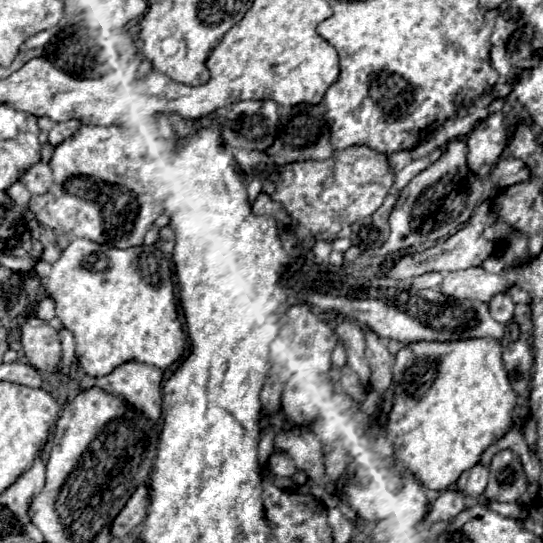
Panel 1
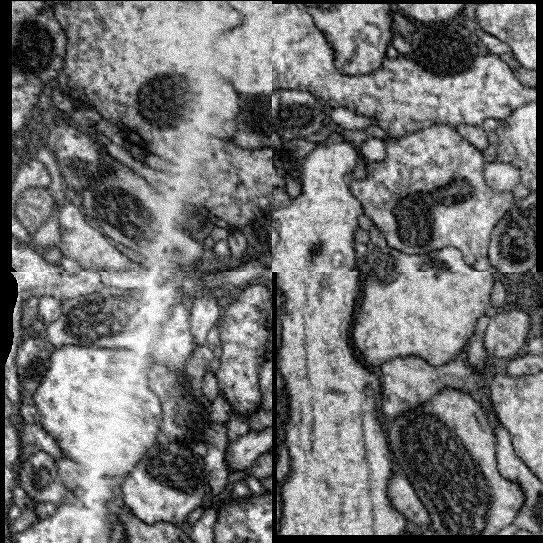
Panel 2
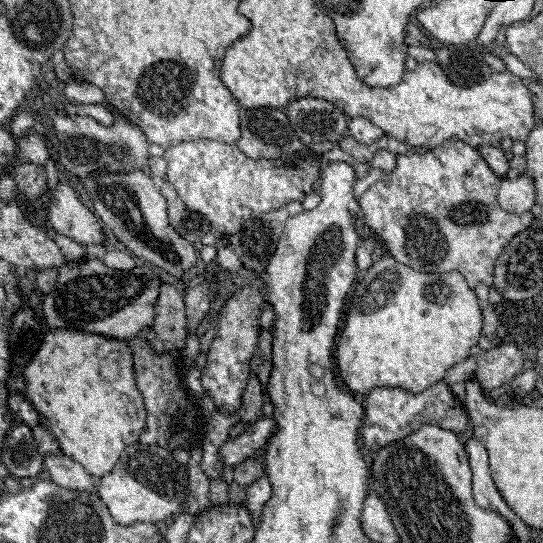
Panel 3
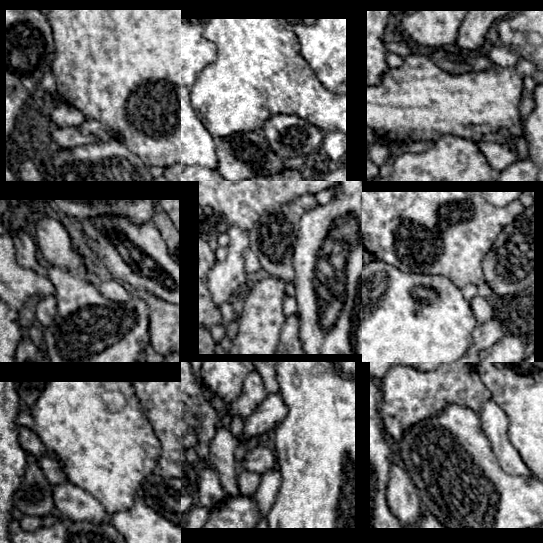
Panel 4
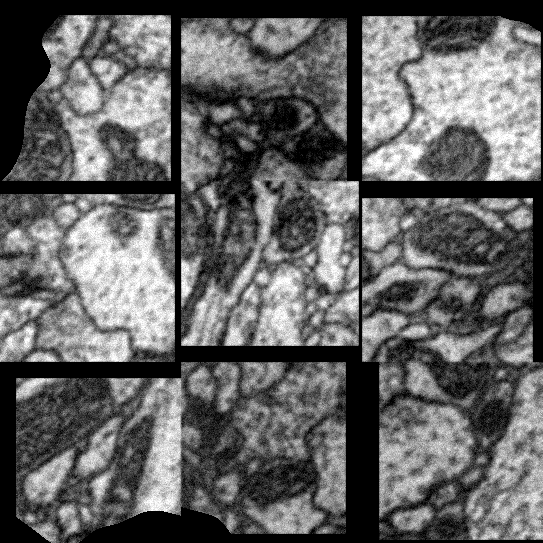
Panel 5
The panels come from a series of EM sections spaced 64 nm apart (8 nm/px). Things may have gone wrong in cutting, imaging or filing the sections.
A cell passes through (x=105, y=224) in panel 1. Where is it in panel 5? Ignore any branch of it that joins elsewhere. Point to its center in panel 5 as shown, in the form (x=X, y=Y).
(x=148, y=147)

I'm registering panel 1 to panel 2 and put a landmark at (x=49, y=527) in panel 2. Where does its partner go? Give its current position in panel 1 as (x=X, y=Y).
(x=501, y=527)

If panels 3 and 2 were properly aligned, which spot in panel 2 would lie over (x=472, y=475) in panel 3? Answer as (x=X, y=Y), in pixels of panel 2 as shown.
(x=493, y=443)

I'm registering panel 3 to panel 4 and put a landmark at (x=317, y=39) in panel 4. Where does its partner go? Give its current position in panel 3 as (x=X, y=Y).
(x=352, y=25)

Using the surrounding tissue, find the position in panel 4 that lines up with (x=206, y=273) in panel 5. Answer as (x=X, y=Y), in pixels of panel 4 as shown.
(x=345, y=320)

